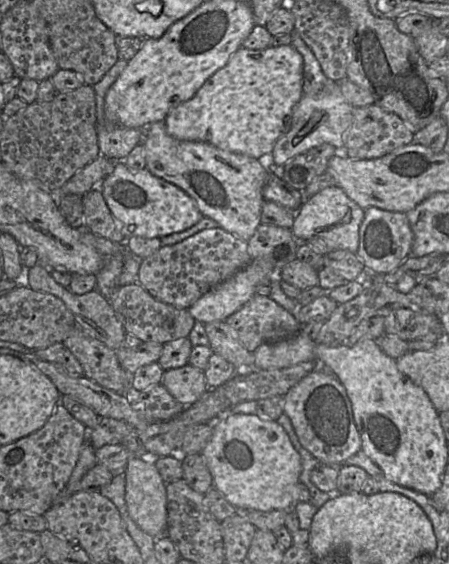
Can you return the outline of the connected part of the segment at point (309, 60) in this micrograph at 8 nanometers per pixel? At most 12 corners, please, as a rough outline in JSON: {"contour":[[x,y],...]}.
{"contour":[[294,30],[302,55],[303,94],[315,96],[329,82],[312,50]]}

